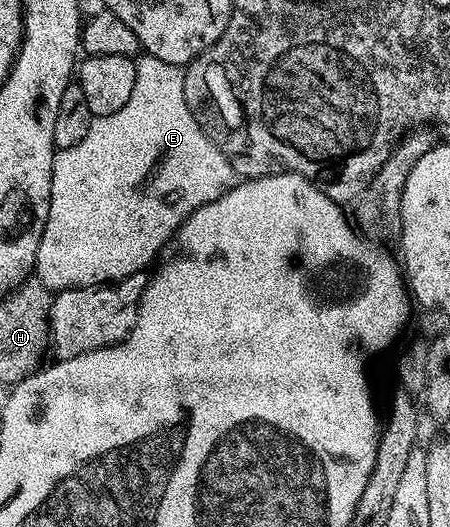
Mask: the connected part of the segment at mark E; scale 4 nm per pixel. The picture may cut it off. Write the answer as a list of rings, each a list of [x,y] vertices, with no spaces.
[[[143,53],[136,61],[136,85],[132,87],[132,96],[128,96],[128,104],[124,104],[124,108],[120,108],[120,112],[112,112],[112,116],[100,116],[99,118],[91,117],[90,127],[88,128],[88,136],[84,136],[84,140],[80,140],[80,144],[72,144],[72,148],[64,148],[58,150],[54,155],[54,167],[52,168],[52,188],[50,189],[50,207],[48,208],[48,220],[44,224],[44,232],[40,240],[40,248],[38,249],[38,261],[36,263],[36,276],[43,284],[52,292],[60,290],[75,290],[76,288],[84,288],[85,286],[105,286],[107,284],[117,284],[121,278],[127,278],[133,274],[143,273],[147,268],[146,265],[150,261],[157,259],[162,251],[166,249],[166,243],[173,238],[175,232],[184,224],[184,220],[188,216],[192,216],[192,212],[196,212],[196,208],[200,208],[204,204],[208,204],[212,200],[216,200],[222,194],[226,194],[236,184],[236,175],[232,164],[226,157],[221,154],[215,146],[214,141],[203,132],[198,121],[192,116],[192,112],[188,108],[188,100],[184,96],[184,70],[181,66],[173,66],[172,64],[164,64],[164,60],[156,60],[156,56]]]

